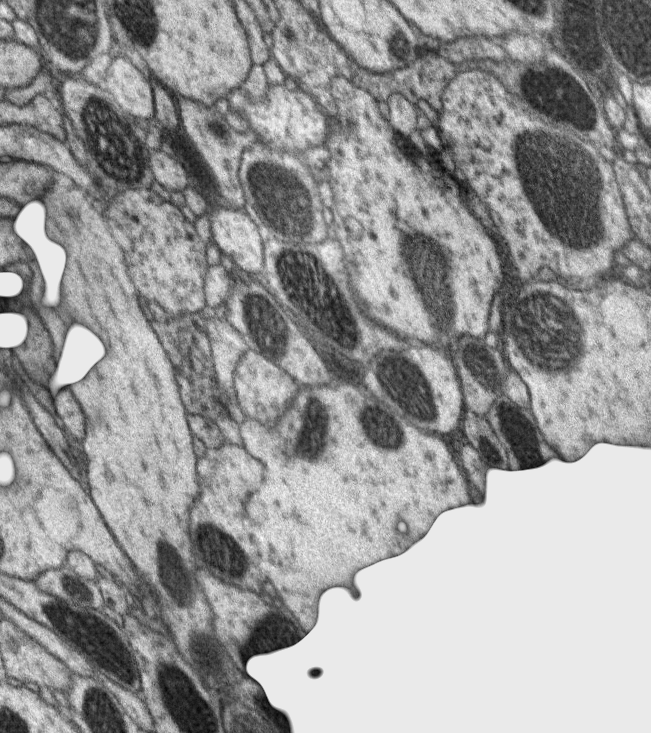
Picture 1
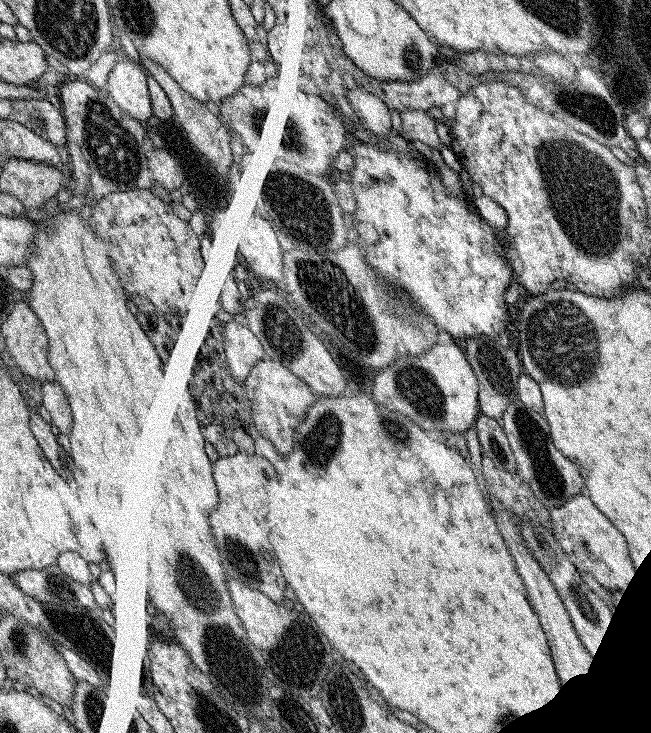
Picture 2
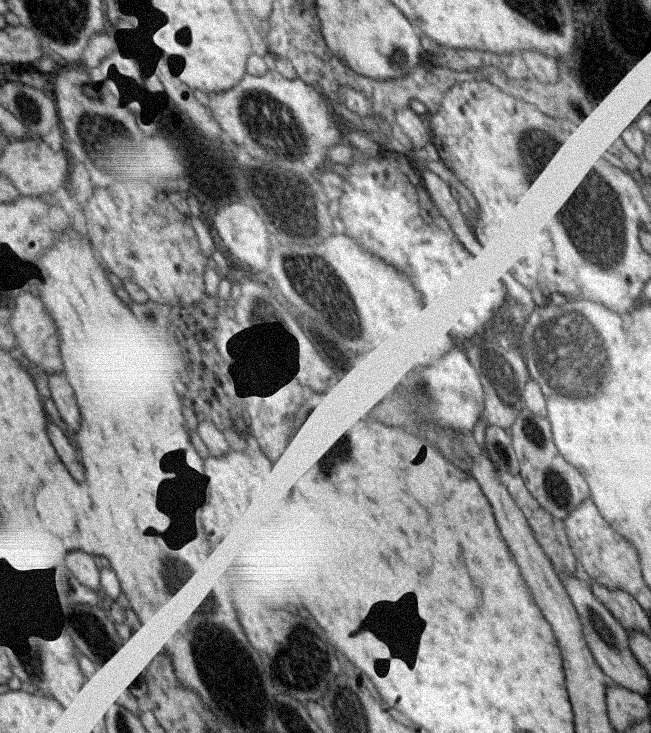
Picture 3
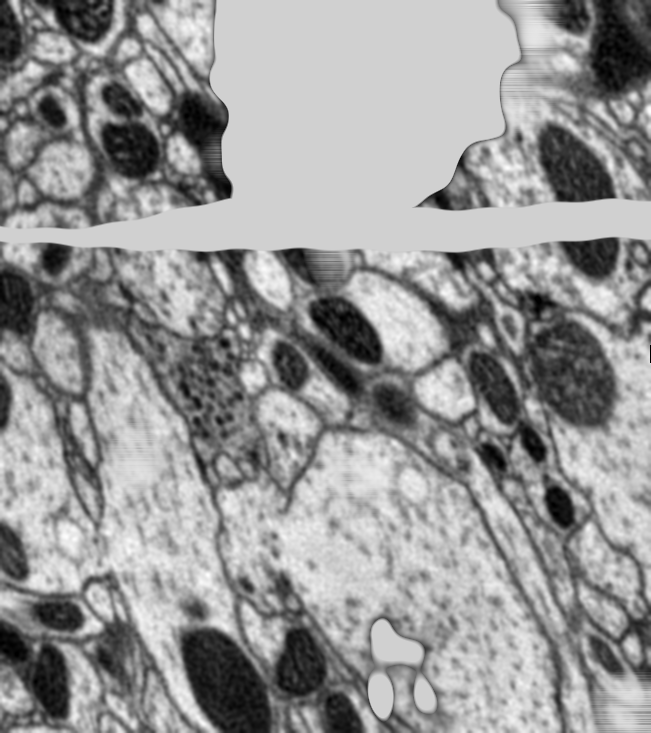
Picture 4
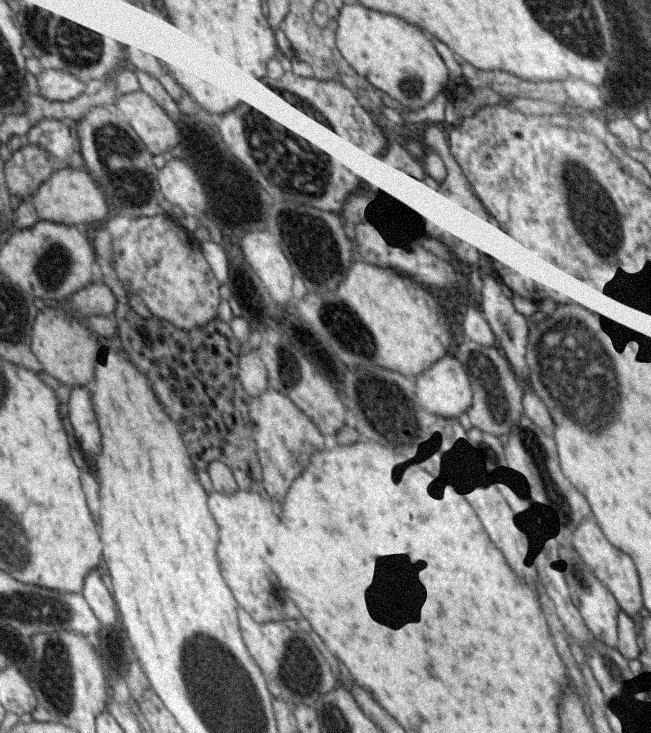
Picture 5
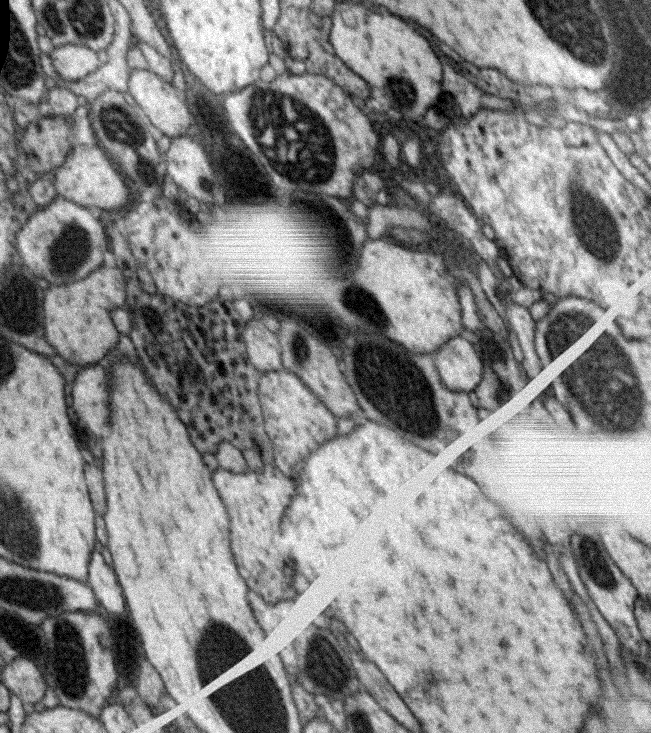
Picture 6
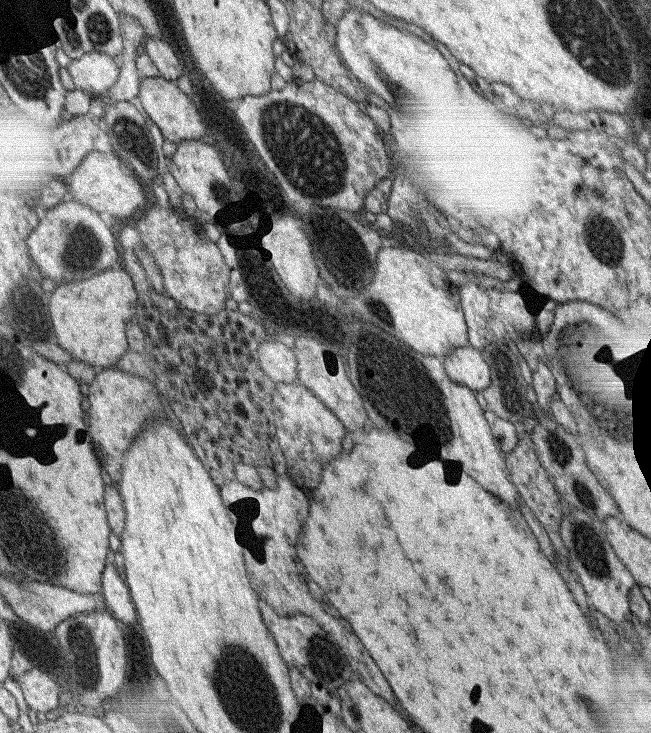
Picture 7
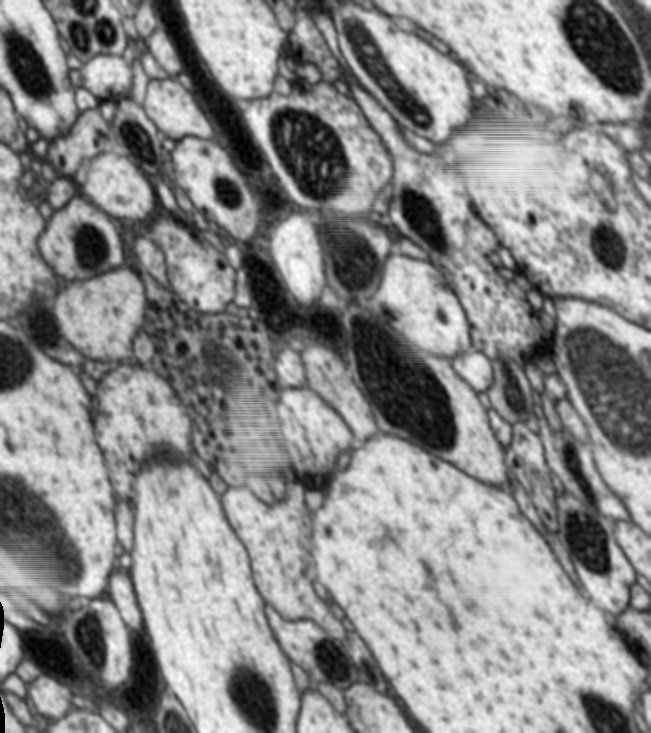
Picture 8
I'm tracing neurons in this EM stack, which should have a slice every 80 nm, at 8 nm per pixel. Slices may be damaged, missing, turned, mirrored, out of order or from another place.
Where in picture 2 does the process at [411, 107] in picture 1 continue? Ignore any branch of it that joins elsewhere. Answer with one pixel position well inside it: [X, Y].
[418, 127]

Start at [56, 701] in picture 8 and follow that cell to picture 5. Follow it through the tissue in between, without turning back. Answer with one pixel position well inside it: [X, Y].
[13, 692]

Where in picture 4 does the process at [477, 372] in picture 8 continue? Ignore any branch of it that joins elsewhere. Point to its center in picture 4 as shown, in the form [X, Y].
[446, 391]

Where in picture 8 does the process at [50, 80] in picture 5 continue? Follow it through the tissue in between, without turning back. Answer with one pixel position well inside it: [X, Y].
[106, 77]

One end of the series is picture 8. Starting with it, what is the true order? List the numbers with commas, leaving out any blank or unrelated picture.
8, 7, 6, 5, 4, 3, 2, 1

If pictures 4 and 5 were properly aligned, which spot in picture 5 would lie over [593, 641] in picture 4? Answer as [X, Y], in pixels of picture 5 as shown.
[583, 638]

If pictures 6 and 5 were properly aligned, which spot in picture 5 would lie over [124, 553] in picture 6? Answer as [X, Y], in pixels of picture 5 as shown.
[125, 574]

